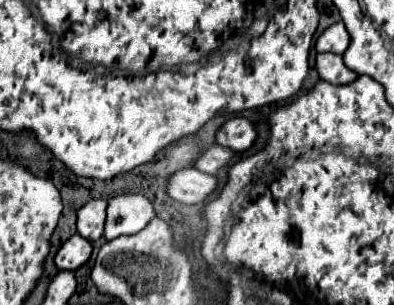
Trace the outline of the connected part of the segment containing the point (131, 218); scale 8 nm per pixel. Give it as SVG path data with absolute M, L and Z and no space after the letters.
M123 194L109 200L105 238L113 240L123 234L137 234L155 218L153 202L143 194Z

